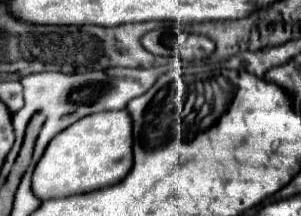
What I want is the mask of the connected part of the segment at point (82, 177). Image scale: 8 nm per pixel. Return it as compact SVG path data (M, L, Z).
M126 110L86 116L52 138L32 174L32 192L40 200L100 190L120 182L132 168L132 120Z

